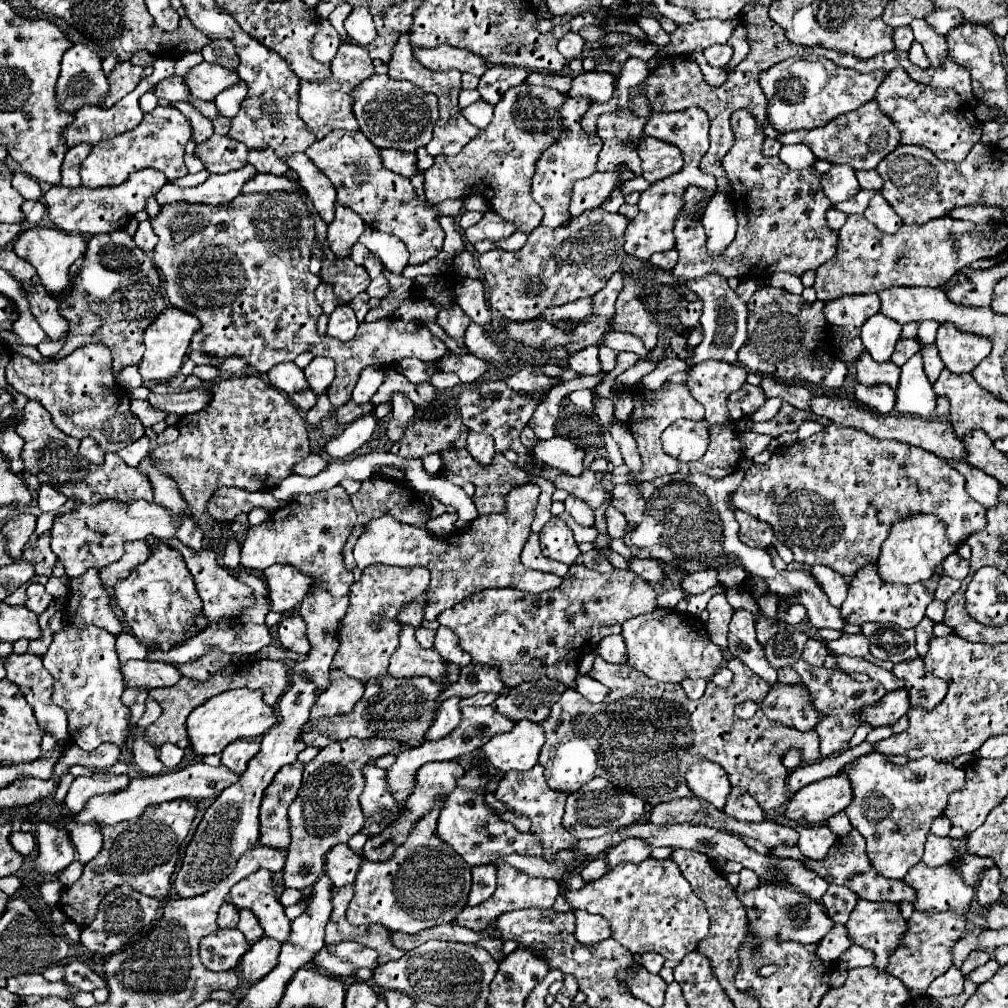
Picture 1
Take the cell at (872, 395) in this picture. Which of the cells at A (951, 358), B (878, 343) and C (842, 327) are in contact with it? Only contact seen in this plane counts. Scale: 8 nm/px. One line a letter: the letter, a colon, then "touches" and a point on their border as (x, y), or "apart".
A: apart
B: apart
C: apart

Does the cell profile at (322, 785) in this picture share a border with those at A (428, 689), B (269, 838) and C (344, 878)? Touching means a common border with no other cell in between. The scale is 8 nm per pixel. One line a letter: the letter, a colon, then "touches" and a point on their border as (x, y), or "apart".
A: touches (352, 736)
B: touches (291, 804)
C: touches (327, 853)

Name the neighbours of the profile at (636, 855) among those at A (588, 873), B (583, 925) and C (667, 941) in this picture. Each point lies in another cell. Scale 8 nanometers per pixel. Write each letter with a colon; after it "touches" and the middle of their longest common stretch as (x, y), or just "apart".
A: touches (606, 863)
B: apart
C: touches (628, 862)

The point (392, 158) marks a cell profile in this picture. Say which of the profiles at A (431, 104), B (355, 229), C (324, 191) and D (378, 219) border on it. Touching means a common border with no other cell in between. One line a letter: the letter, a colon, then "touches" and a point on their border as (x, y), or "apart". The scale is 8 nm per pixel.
A: touches (397, 148)
B: apart
C: apart
D: touches (389, 169)

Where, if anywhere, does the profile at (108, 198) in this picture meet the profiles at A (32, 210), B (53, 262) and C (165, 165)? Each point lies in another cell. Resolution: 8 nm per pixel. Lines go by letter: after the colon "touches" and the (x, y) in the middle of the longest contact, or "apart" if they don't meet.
A: touches (44, 206)
B: touches (69, 232)
C: touches (127, 178)

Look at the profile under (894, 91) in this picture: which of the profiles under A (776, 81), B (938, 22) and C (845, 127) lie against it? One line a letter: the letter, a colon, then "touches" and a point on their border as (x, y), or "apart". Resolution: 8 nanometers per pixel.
A: touches (879, 85)
B: apart
C: touches (889, 118)

